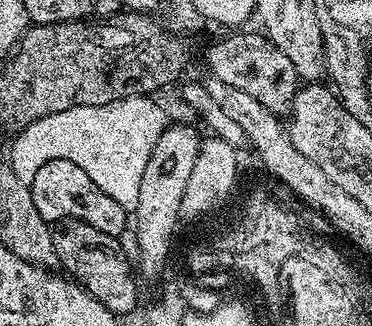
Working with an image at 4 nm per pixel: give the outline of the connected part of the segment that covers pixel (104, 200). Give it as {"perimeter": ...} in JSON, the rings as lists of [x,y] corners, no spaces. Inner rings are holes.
{"perimeter":[[[52,159],[44,163],[44,167],[36,171],[29,187],[32,203],[36,203],[36,211],[40,211],[40,215],[47,223],[57,223],[67,219],[83,221],[88,223],[88,227],[96,227],[96,231],[104,231],[104,235],[117,238],[123,236],[128,210],[120,207],[116,199],[104,195],[104,191],[100,191],[100,187],[96,187],[96,183],[88,179],[88,171],[76,167],[72,159]]]}

